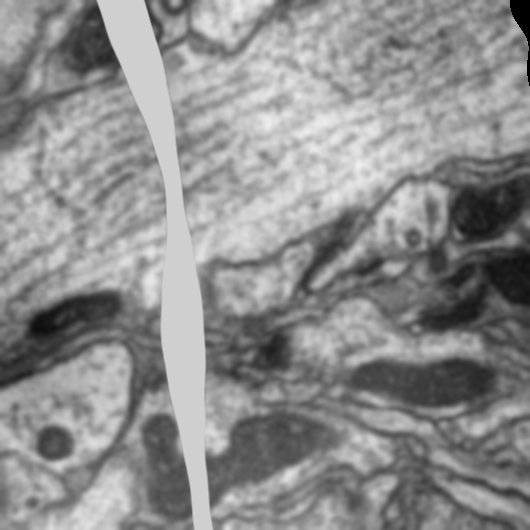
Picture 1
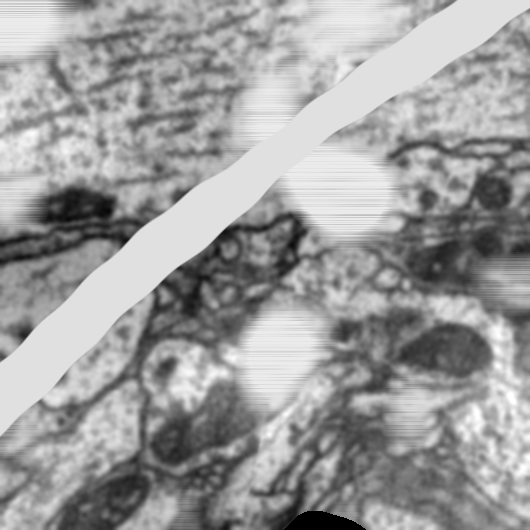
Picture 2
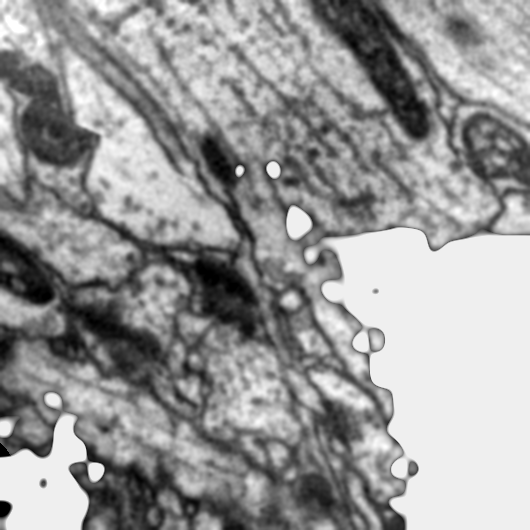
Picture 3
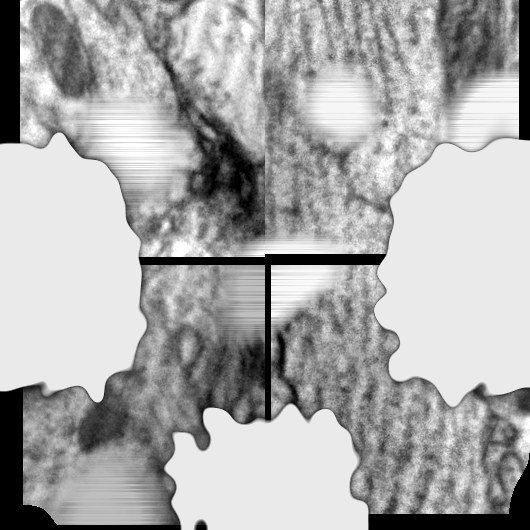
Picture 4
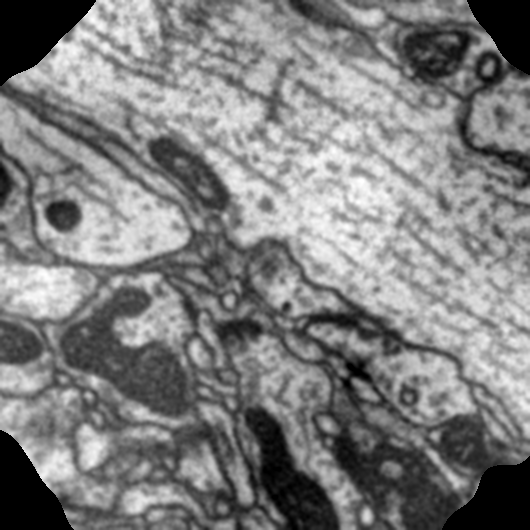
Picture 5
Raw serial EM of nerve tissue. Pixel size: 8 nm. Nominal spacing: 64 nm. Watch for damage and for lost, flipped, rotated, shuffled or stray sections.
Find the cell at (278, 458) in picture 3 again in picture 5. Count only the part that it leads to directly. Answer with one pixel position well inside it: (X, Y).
(327, 425)

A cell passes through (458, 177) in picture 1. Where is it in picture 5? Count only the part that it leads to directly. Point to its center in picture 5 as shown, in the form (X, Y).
(491, 426)

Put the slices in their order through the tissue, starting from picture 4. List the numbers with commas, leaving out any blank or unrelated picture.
4, 3, 2, 5, 1

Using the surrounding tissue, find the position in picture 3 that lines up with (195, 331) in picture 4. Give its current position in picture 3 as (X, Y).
(270, 430)

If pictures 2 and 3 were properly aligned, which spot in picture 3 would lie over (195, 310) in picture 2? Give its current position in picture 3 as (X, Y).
(222, 290)

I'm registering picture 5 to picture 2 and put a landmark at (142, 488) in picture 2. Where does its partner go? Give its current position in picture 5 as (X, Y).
(33, 354)

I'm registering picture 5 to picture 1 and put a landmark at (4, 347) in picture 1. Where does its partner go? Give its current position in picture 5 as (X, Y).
(127, 128)

